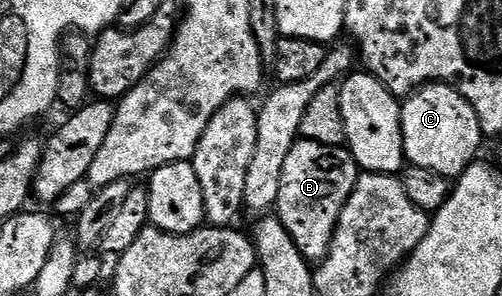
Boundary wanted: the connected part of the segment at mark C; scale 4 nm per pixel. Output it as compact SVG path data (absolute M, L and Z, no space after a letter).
M428 83L402 103L402 136L406 163L432 169L446 179L457 180L468 165L479 158L484 136L482 126L469 101L446 83Z

